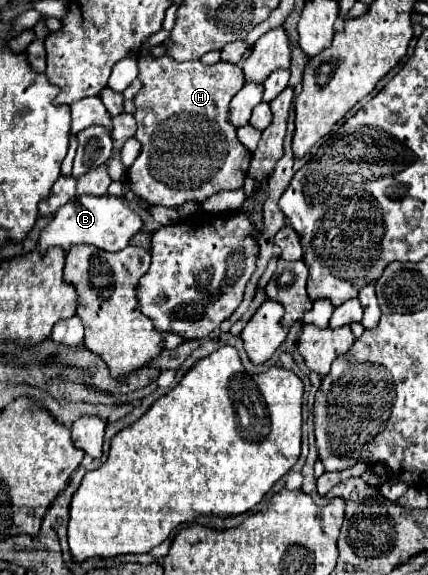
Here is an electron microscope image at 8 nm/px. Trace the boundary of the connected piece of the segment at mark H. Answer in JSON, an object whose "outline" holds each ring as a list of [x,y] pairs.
{"outline":[[[140,56],[138,68],[138,78],[144,86],[134,98],[134,118],[138,122],[136,138],[142,144],[142,152],[136,158],[134,166],[128,170],[132,192],[150,204],[176,208],[184,202],[202,204],[206,198],[222,190],[242,188],[252,154],[238,142],[236,130],[230,128],[230,122],[226,120],[228,104],[232,96],[242,88],[242,68],[228,62],[218,62],[212,66],[204,66],[200,60],[176,62],[170,56]]]}

